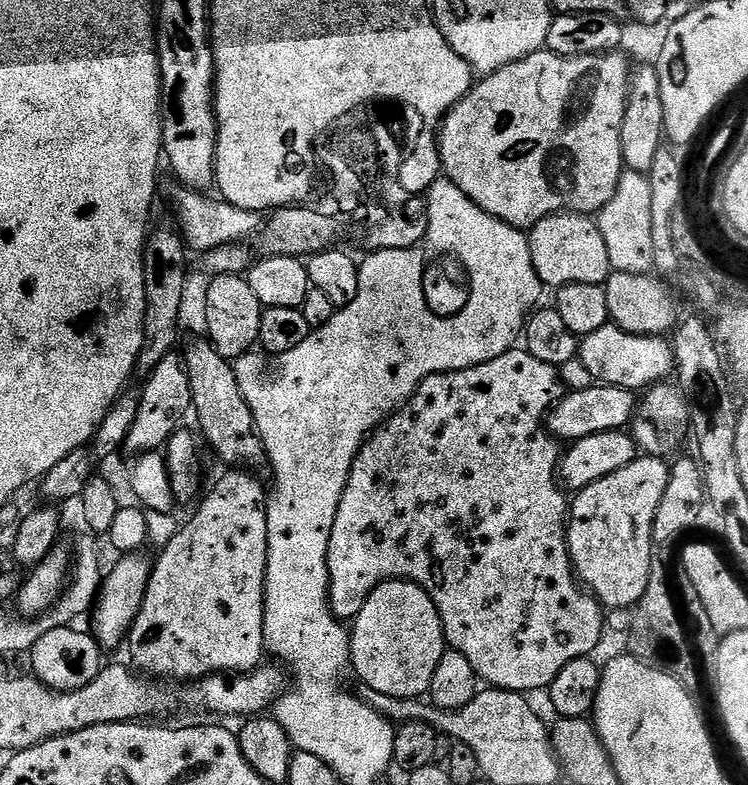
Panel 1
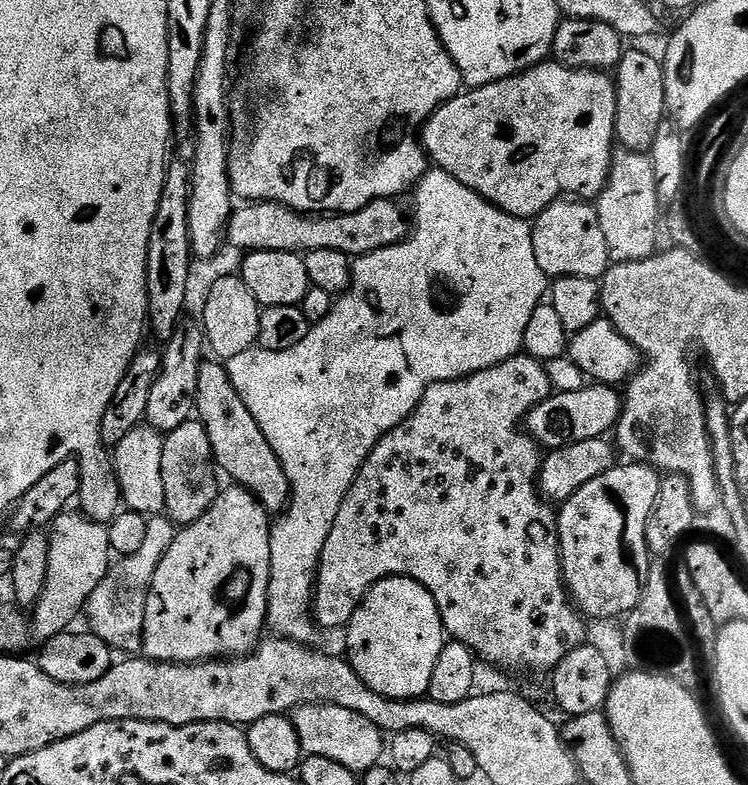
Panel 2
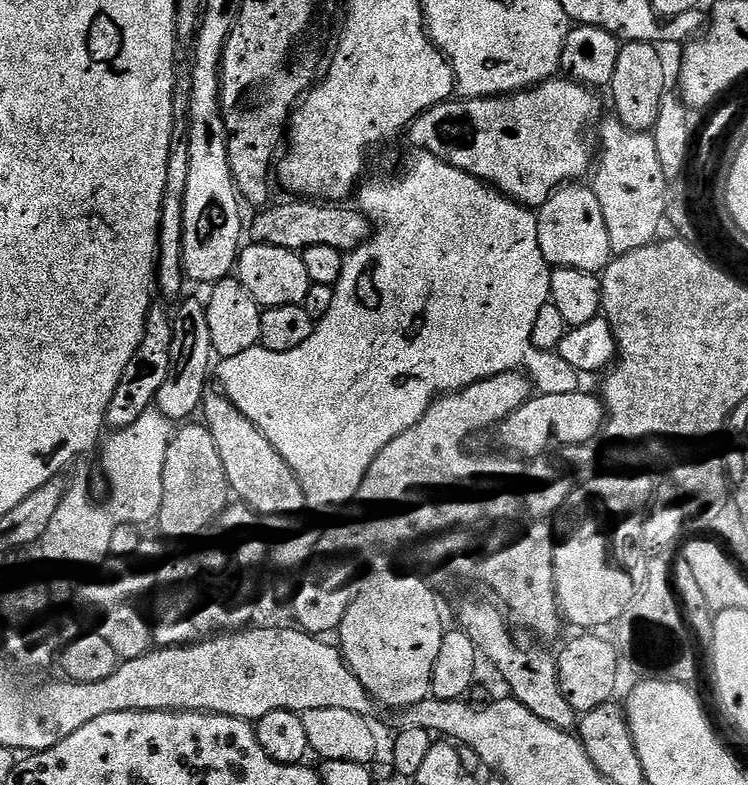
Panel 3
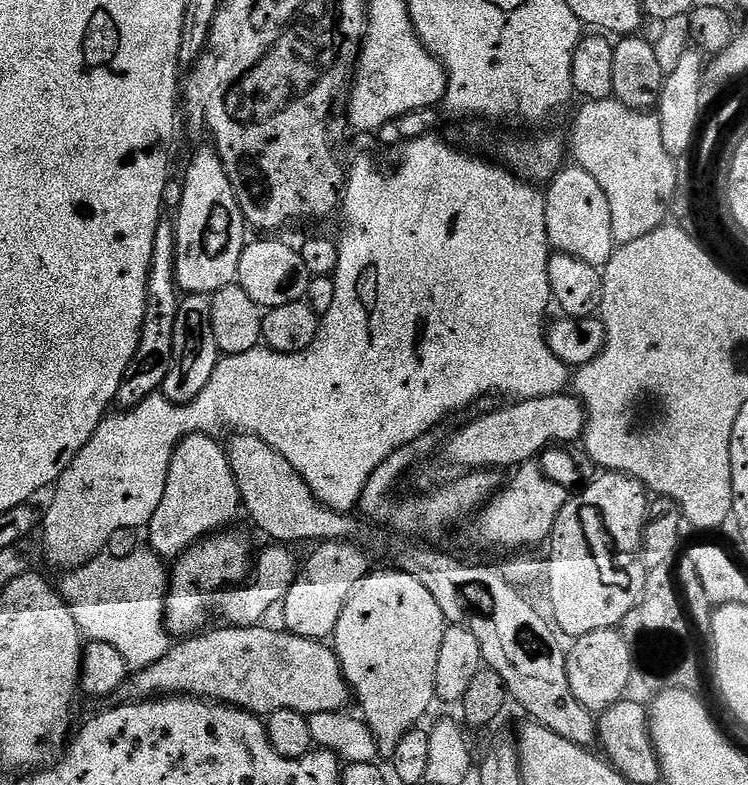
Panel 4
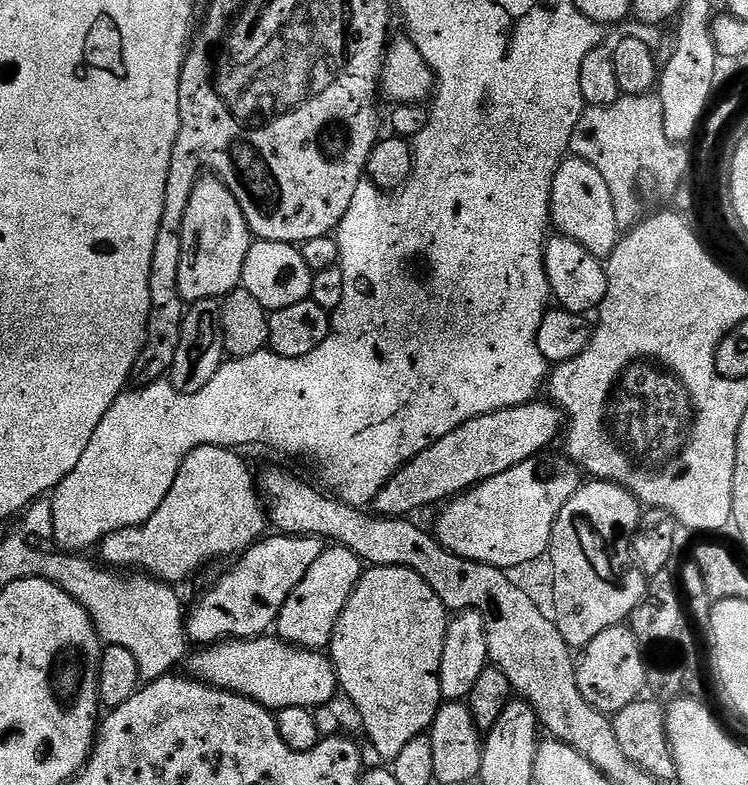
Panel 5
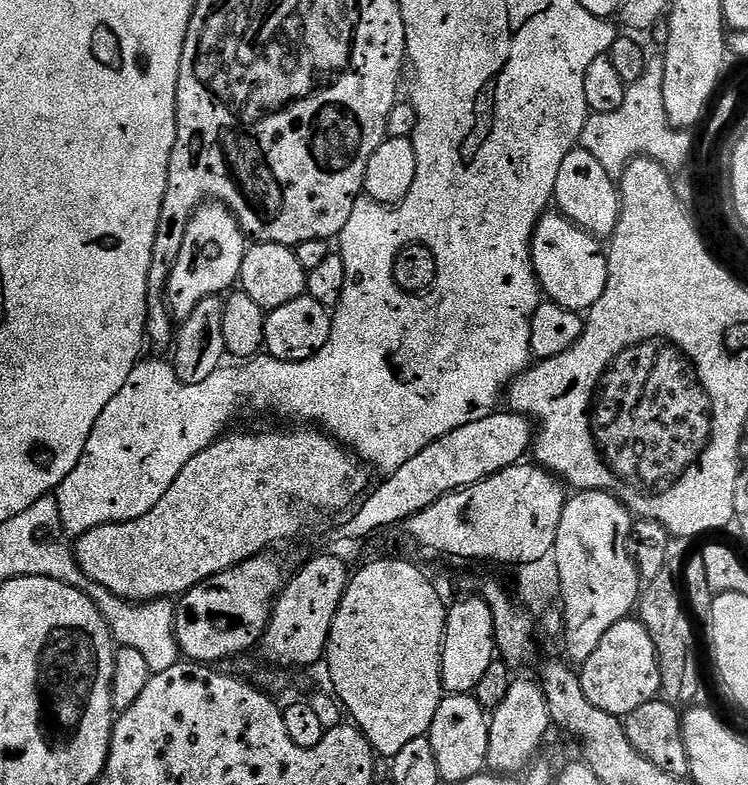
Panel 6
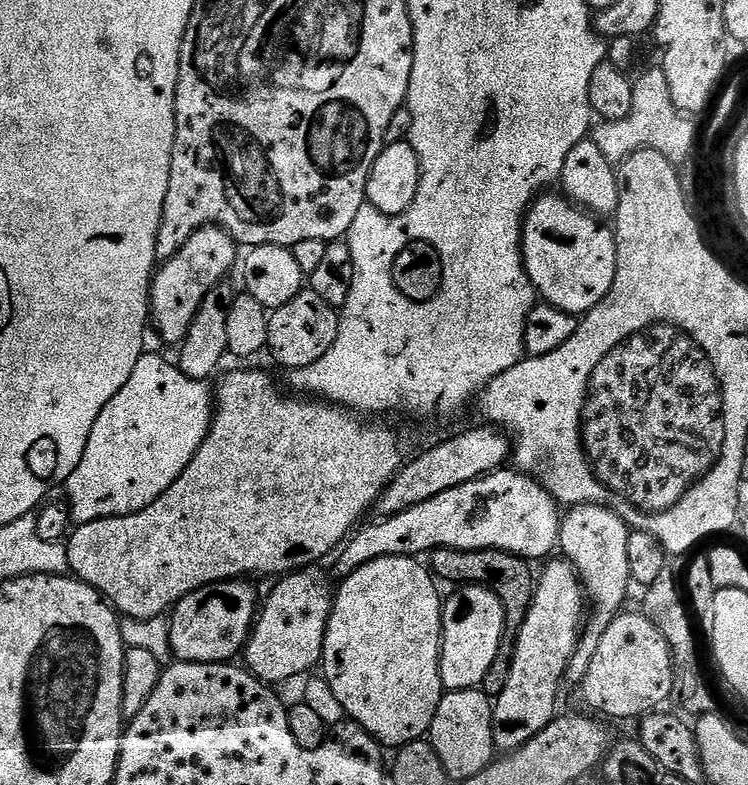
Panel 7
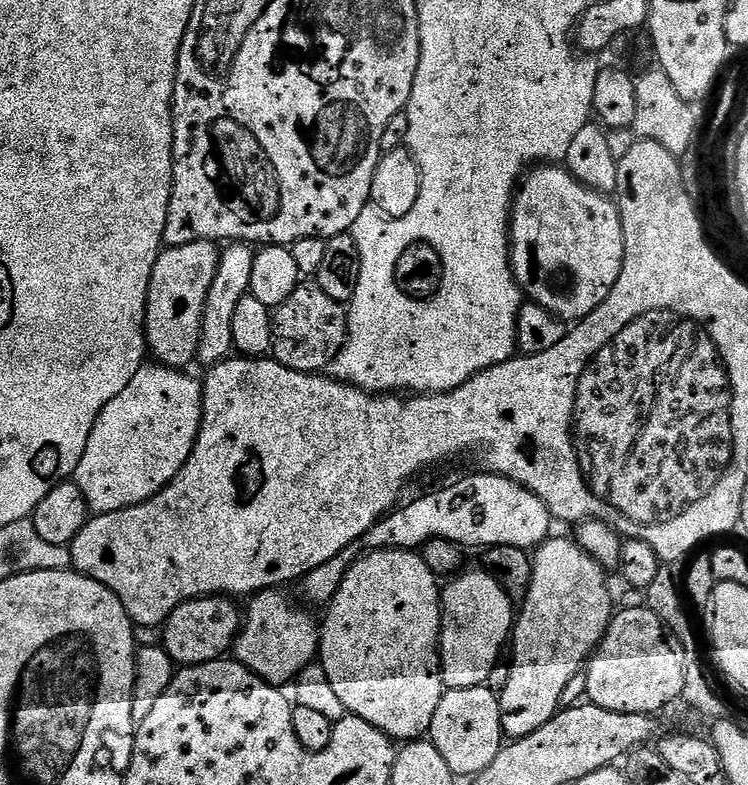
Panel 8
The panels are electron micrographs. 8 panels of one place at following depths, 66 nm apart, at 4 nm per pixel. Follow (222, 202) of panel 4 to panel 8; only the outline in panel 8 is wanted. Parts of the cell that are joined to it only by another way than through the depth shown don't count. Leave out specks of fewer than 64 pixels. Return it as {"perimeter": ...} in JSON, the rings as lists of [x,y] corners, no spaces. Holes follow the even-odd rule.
{"perimeter":[[[201,238],[190,242],[186,246],[178,246],[177,248],[168,248],[167,250],[161,251],[160,256],[156,259],[156,265],[152,271],[152,277],[150,278],[150,290],[148,291],[148,305],[146,306],[146,318],[144,319],[144,338],[148,341],[148,352],[150,353],[151,359],[155,363],[173,370],[184,370],[189,366],[188,363],[193,363],[196,360],[196,350],[198,348],[198,342],[200,341],[200,331],[202,330],[202,314],[204,313],[204,303],[208,297],[208,291],[210,286],[214,282],[214,274],[218,274],[218,266],[220,265],[220,253],[219,247],[215,248],[211,244],[211,239]]]}

